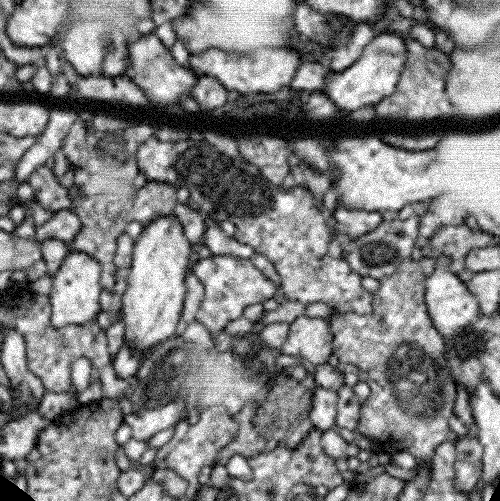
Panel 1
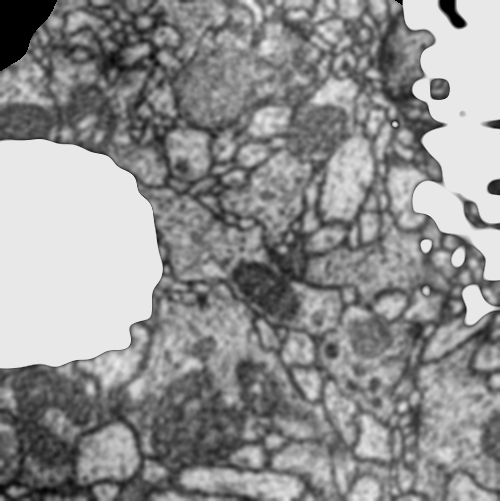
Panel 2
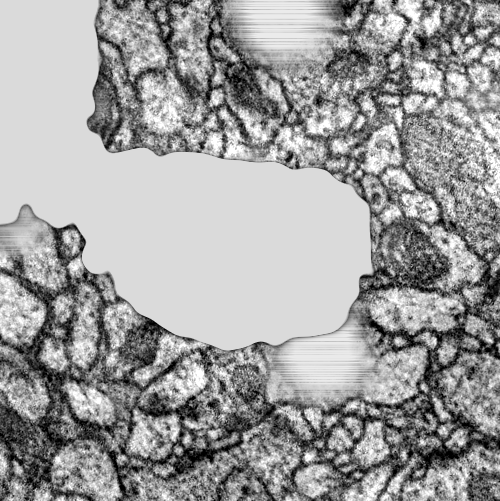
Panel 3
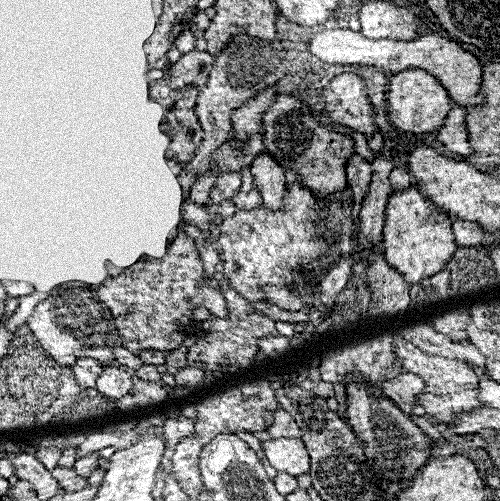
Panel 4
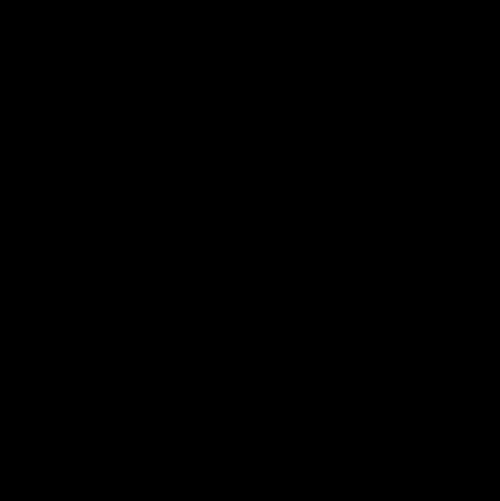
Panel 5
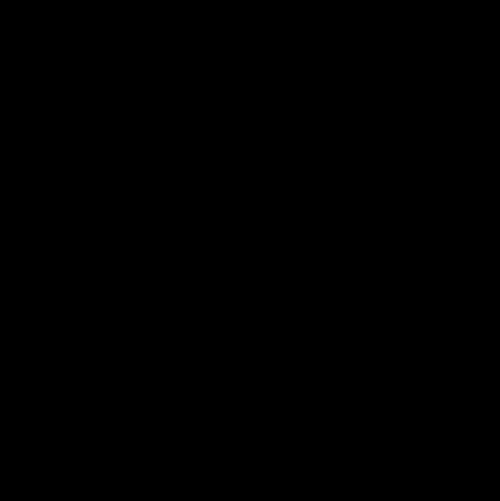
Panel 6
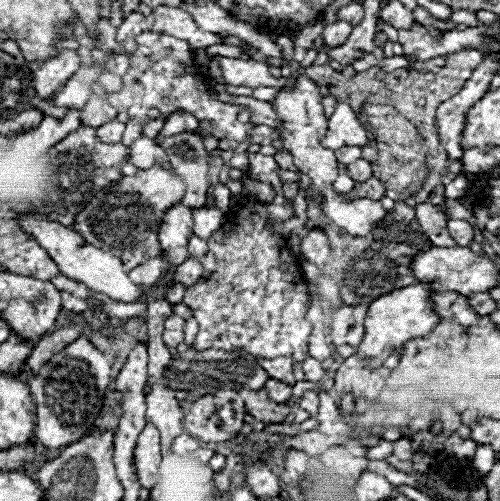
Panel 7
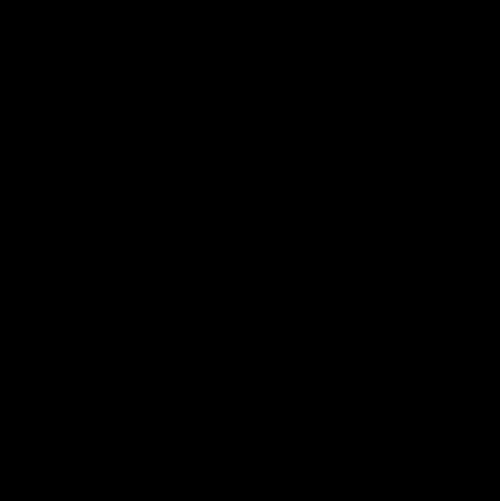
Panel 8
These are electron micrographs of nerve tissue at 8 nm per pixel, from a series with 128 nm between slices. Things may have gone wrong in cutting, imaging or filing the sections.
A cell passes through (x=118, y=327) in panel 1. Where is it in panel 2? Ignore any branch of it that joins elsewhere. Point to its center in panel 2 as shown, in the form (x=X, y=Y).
(x=383, y=138)

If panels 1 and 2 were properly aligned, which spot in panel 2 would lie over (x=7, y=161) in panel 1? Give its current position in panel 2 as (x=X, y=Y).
(x=478, y=334)

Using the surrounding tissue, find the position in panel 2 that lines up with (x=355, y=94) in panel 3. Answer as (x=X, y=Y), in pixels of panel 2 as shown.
(x=127, y=147)

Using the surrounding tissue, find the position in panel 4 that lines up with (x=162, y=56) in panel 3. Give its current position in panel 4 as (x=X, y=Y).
(x=375, y=357)

